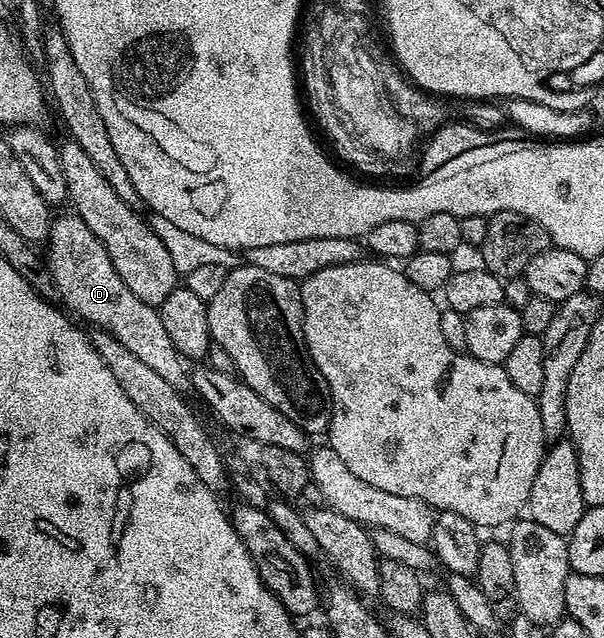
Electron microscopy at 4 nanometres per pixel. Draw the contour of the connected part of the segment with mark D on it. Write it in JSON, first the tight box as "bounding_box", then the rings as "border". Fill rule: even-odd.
{"bounding_box":[44,214,192,393],"border":[[[75,214],[59,219],[57,217],[50,225],[47,246],[48,252],[44,254],[45,259],[46,256],[48,258],[46,267],[53,276],[55,291],[60,298],[62,296],[63,302],[82,319],[90,322],[89,325],[115,336],[124,348],[155,369],[177,391],[189,393],[192,388],[189,373],[169,339],[157,309],[132,294],[112,264],[105,246],[92,234],[85,222]]]}

